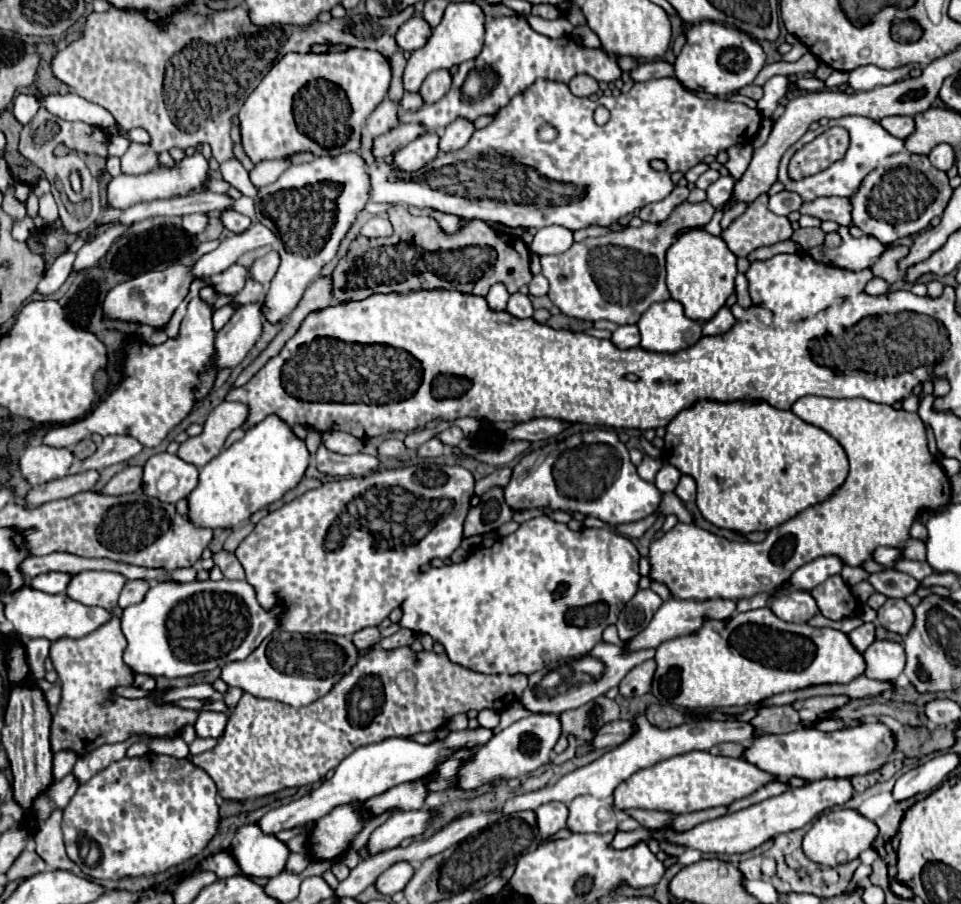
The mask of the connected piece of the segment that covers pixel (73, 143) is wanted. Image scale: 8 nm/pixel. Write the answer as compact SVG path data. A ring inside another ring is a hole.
M40 109L36 113L36 117L24 125L22 133L20 133L20 143L18 143L18 151L20 155L24 155L32 165L40 167L44 171L44 175L48 175L50 171L50 159L52 159L52 151L58 143L64 143L66 147L70 149L76 149L76 151L84 151L84 153L96 153L100 157L108 157L108 151L106 151L106 135L100 127L92 127L92 125L86 125L86 123L72 123L72 121L64 121L56 115L52 115L50 111L46 109Z

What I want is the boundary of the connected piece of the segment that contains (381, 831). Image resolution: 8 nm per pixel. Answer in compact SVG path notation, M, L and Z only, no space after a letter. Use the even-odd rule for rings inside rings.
M420 809L420 811L408 811L408 813L394 813L386 819L386 823L382 823L380 827L376 827L366 843L366 851L370 855L376 855L380 851L388 851L400 845L402 839L406 837L422 837L422 833L426 831L428 819L430 819L430 811L428 809Z

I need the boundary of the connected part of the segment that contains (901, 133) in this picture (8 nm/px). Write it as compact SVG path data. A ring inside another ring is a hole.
M884 117L880 123L888 133L892 133L894 137L900 137L900 139L906 139L914 133L912 117Z

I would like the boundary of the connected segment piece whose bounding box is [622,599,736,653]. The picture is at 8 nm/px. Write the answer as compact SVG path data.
M670 599L670 601L664 601L662 607L654 613L654 617L648 623L648 627L642 629L636 637L632 637L632 641L626 641L622 649L624 649L624 653L634 653L634 651L640 651L640 649L650 649L650 647L656 649L660 643L664 643L668 639L674 639L674 637L680 637L680 635L688 635L688 633L700 629L702 623L704 623L704 617L728 619L734 611L736 611L736 603L728 601L728 599L710 599L710 601Z

